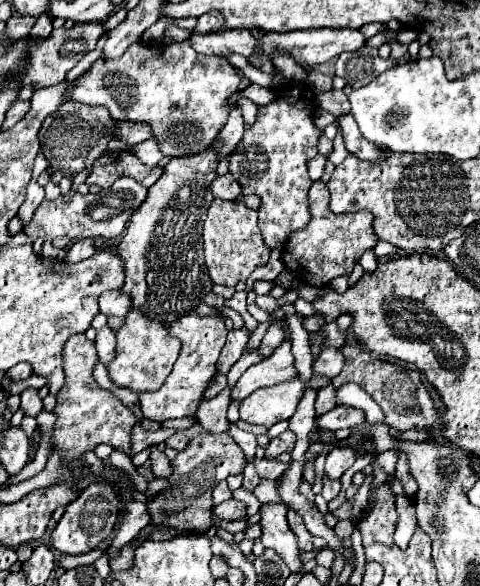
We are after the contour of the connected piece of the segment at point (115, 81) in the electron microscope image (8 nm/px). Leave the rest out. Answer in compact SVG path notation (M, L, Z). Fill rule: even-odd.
M188 40L180 44L164 44L160 46L146 46L142 42L132 44L122 58L116 60L96 60L94 66L86 72L82 80L76 80L74 90L70 92L68 100L76 100L90 106L104 106L114 120L128 120L128 122L144 122L152 128L152 136L156 138L162 156L180 158L200 154L208 150L218 132L224 128L230 110L234 104L228 104L230 96L238 90L240 76L236 68L220 58L220 56L202 56L194 52Z

